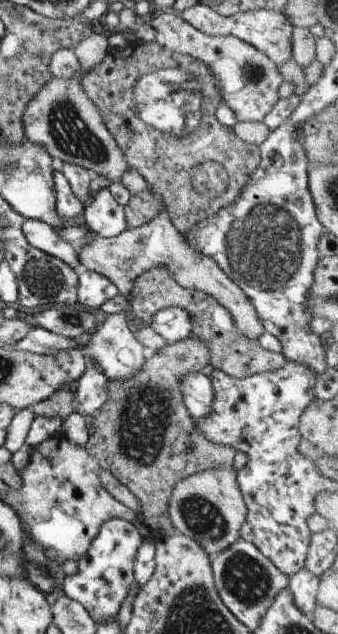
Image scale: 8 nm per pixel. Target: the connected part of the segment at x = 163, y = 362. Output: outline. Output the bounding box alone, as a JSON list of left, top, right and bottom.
[86,336,237,541]

